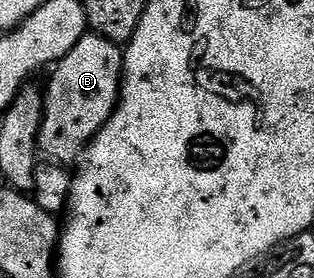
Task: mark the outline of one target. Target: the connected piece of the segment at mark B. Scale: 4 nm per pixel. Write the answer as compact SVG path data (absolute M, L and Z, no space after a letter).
M85 34L78 46L60 59L59 64L51 69L52 77L44 88L44 117L40 127L39 151L44 152L49 161L63 166L72 166L83 156L85 148L93 138L106 126L120 99L120 77L124 75L124 48L107 40L104 36Z

